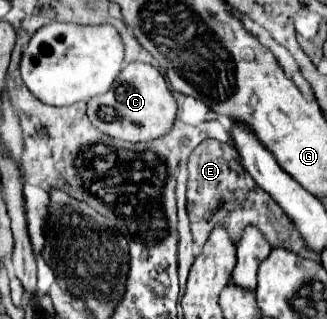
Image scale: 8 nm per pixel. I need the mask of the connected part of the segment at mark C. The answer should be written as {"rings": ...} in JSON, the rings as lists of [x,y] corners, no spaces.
{"rings":[[[130,62],[112,88],[88,100],[88,118],[96,128],[112,138],[128,142],[148,142],[170,132],[176,120],[176,98],[168,90],[164,76],[152,64]]]}

